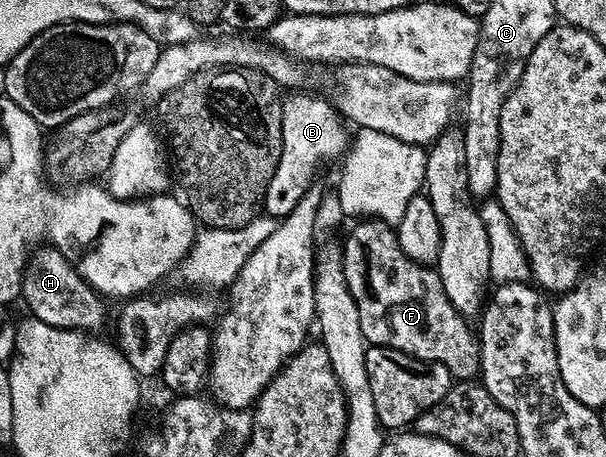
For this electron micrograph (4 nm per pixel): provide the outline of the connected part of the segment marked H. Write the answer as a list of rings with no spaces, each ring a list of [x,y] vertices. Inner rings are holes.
[[[42,244],[27,259],[22,276],[21,299],[28,306],[29,315],[56,328],[98,332],[106,322],[103,295],[93,290],[76,272],[71,262],[56,247]]]

